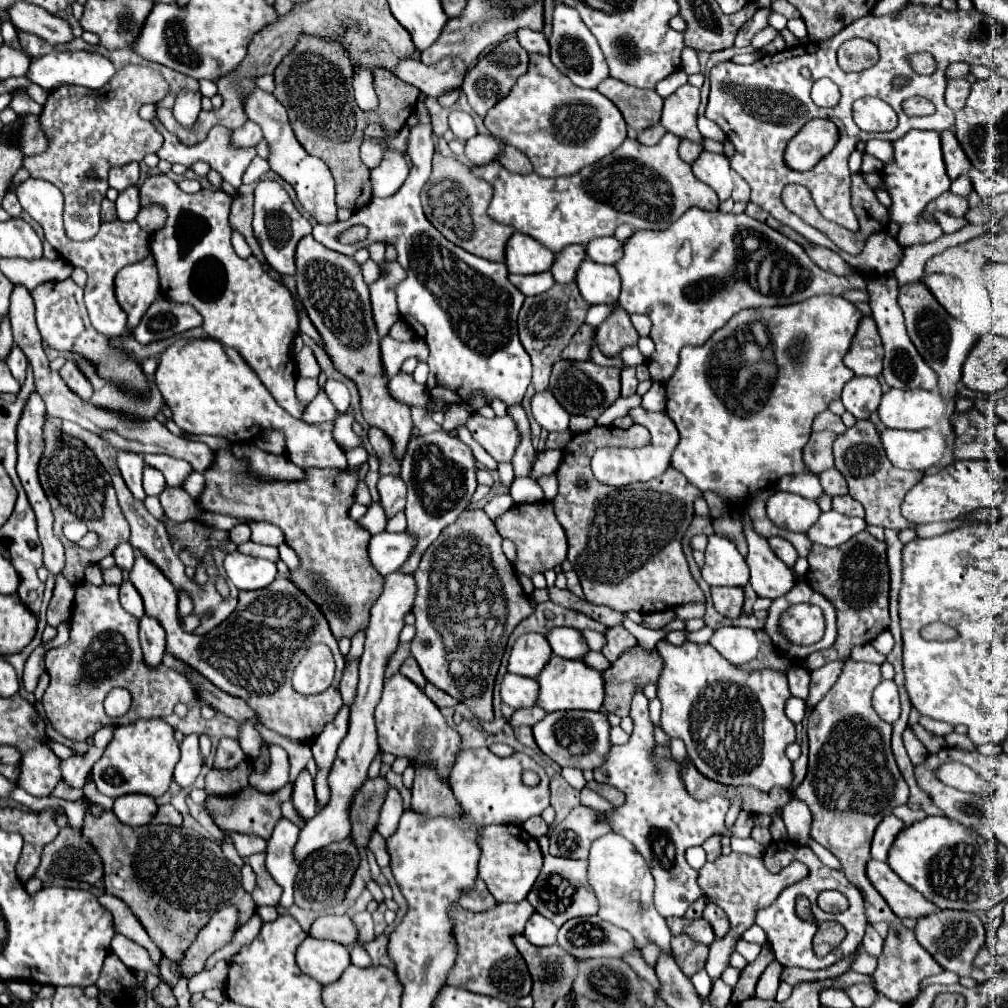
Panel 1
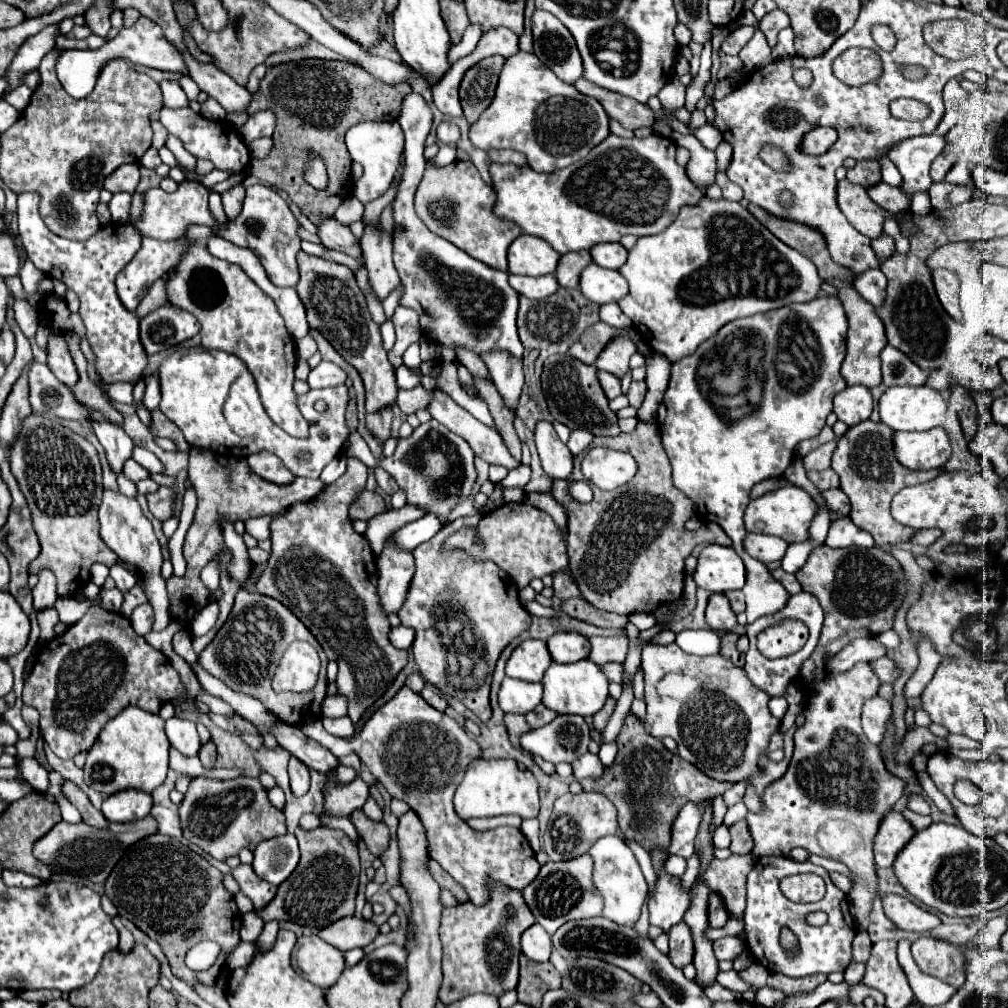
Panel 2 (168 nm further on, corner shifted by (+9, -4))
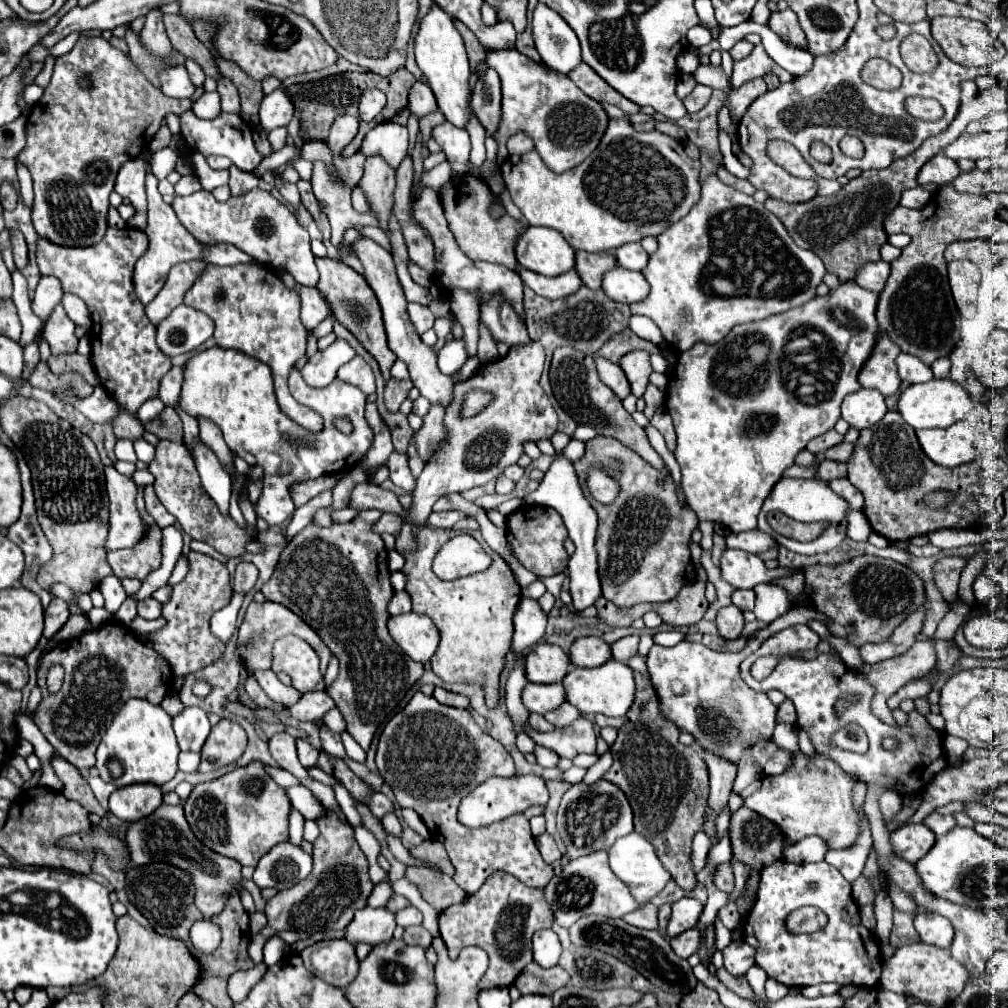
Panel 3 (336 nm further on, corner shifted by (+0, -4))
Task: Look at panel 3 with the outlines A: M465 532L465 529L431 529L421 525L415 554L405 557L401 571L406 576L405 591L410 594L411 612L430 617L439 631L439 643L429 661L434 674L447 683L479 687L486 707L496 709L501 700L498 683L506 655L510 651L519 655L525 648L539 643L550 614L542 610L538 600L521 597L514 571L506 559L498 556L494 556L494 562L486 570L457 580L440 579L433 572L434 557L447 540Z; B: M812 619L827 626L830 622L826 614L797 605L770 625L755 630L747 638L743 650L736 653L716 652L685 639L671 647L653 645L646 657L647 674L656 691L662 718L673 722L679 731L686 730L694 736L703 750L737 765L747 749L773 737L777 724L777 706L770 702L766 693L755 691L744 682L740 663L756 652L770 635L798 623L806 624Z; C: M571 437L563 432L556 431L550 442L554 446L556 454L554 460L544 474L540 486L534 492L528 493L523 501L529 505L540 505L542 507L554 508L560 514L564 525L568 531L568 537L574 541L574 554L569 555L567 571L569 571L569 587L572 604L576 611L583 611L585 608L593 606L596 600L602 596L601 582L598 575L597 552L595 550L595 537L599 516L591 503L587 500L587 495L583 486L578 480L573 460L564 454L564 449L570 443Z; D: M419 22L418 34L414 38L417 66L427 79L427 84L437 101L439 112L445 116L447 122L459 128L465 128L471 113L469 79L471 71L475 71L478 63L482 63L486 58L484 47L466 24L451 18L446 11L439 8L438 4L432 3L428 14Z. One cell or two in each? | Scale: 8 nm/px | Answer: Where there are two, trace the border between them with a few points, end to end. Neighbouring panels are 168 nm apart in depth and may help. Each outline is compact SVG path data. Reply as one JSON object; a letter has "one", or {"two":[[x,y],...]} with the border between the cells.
{"A":{"two":[[521,597],[515,607],[512,618],[513,635],[511,650]]},"B":"one","C":"one","D":{"two":[[453,19],[454,27],[464,44],[468,65],[471,70]]}}

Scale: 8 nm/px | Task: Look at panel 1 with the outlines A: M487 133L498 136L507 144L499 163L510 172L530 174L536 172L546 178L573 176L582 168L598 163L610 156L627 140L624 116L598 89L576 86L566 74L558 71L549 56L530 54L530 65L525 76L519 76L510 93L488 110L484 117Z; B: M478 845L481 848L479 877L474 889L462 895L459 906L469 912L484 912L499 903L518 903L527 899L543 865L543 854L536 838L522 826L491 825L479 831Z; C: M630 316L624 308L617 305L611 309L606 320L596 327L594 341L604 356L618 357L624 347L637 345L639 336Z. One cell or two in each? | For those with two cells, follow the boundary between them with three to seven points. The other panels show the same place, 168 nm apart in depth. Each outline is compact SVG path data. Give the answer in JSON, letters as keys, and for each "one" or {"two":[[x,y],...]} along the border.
{"A":{"two":[[507,145],[517,147],[527,157],[533,171]]},"B":{"two":[[478,877],[488,890],[498,903]]},"C":"one"}

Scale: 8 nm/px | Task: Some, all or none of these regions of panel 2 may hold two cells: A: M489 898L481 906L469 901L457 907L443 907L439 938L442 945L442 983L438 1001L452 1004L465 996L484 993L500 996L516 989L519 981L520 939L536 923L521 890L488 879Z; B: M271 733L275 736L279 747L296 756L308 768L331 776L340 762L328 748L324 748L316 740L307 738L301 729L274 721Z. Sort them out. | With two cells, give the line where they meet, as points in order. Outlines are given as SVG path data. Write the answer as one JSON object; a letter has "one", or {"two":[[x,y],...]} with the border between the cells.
{"A":"one","B":"one"}

